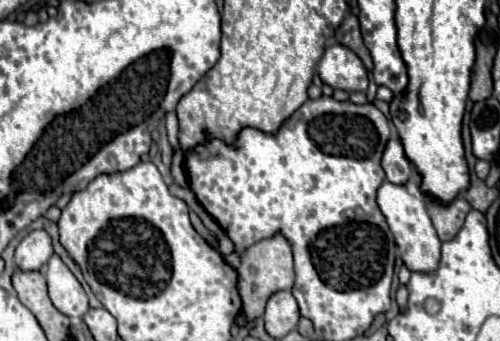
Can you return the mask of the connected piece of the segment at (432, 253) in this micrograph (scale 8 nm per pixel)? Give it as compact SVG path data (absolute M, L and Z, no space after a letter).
M384 182L378 188L378 206L382 214L388 220L388 226L396 238L396 246L400 250L400 258L406 264L410 272L422 272L432 274L438 270L440 262L440 238L430 222L426 202L422 198L414 198L408 194L404 186L394 186L390 182Z

